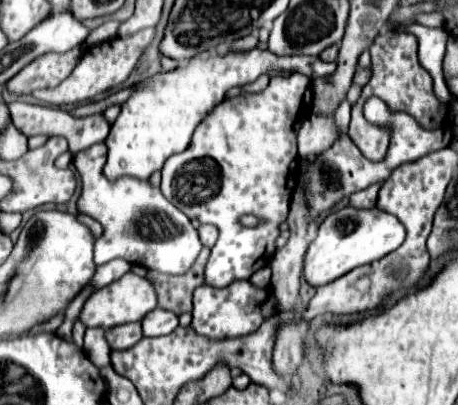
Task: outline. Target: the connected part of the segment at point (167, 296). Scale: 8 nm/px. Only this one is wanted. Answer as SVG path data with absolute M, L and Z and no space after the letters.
M202 249L194 267L186 275L160 275L148 271L148 279L158 291L158 305L176 315L192 311L192 291L204 285L204 265L208 261L210 249Z

